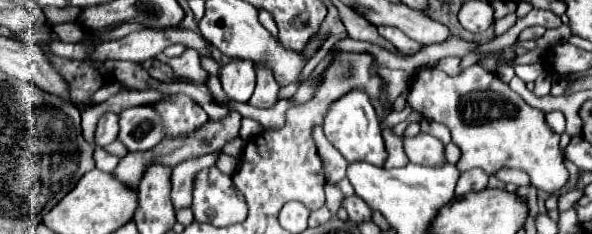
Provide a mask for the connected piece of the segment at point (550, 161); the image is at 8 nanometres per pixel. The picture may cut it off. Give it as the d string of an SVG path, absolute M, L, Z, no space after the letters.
M471 66L457 76L449 76L437 68L419 70L411 82L409 104L423 118L445 124L451 130L451 142L461 148L461 158L457 162L459 172L481 168L487 174L495 174L497 170L501 170L505 166L519 168L529 174L531 186L535 186L537 190L543 190L547 194L559 192L569 180L569 172L563 164L565 162L563 152L559 148L559 134L547 126L545 112L529 106L519 94L515 94L505 82L501 82L501 78L497 74L491 74L491 72L483 70L481 66Z

